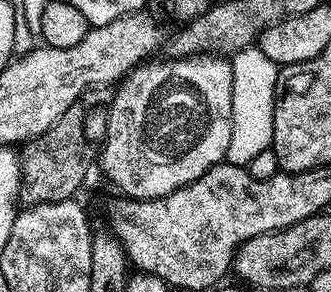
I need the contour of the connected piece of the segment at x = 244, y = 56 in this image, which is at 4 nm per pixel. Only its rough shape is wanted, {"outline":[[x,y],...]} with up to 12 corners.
{"outline":[[257,47],[230,54],[225,161],[247,167],[273,143],[280,66]]}

